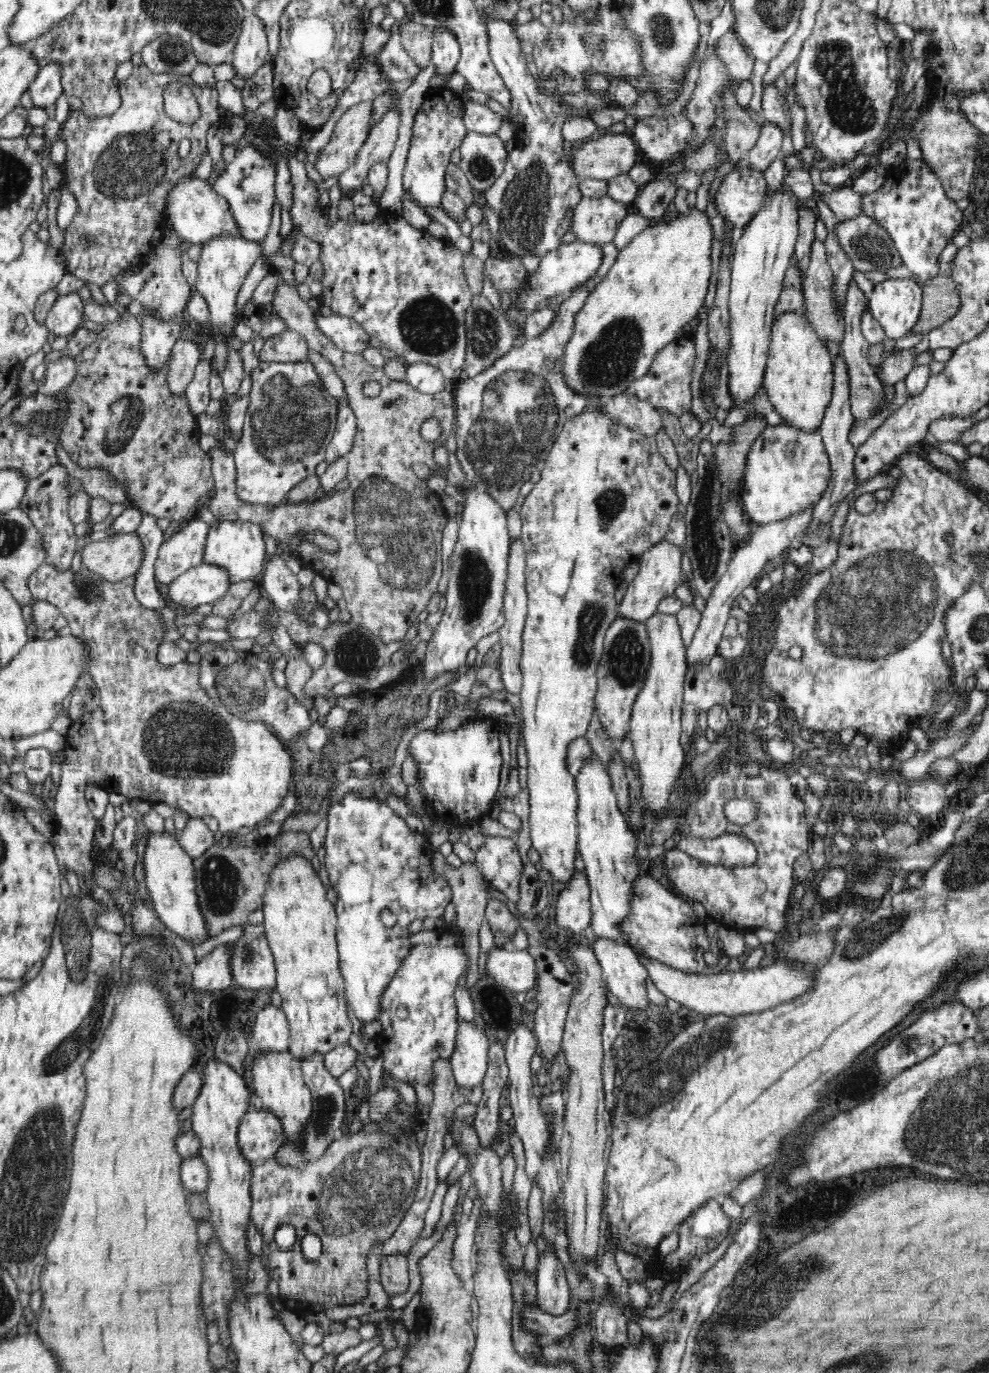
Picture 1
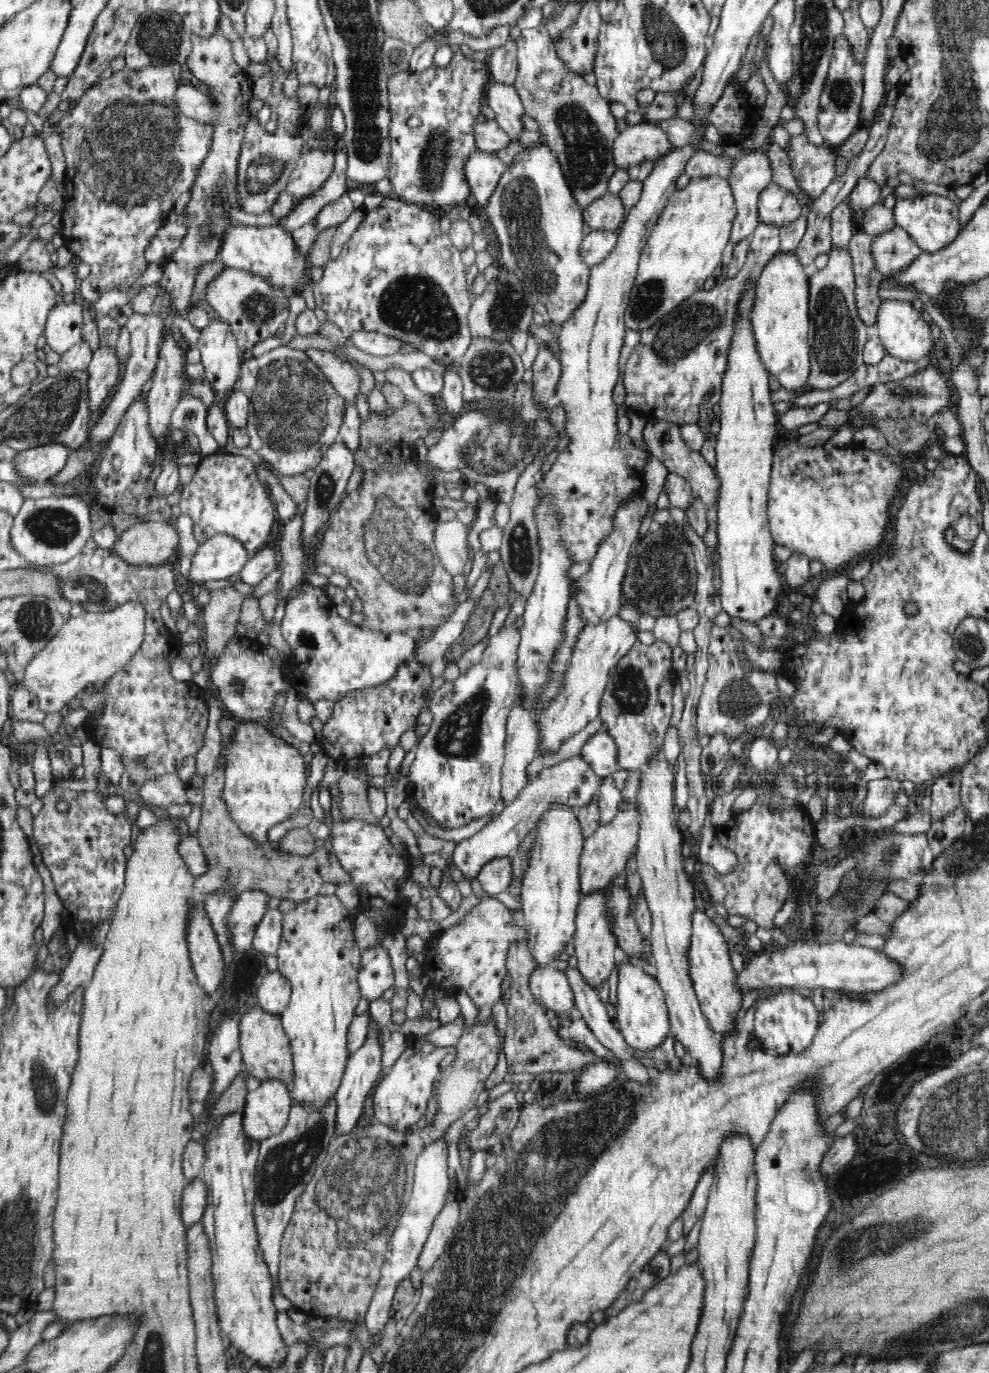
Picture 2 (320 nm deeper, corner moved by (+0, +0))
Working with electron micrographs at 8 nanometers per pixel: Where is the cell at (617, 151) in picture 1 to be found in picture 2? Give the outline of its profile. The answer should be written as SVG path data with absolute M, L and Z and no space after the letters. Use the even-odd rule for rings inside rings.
M651 122L628 126L619 133L612 146L616 168L628 168L644 160L656 161L672 150L667 133Z

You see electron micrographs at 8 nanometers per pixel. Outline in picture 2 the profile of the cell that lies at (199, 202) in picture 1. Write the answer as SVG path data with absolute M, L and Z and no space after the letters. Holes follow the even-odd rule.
M282 224L270 226L234 225L228 226L222 240L219 260L226 268L246 270L248 273L265 278L272 286L285 290L285 294L300 294L306 288L309 272L306 255L298 253L298 247L292 238L292 232L286 231Z

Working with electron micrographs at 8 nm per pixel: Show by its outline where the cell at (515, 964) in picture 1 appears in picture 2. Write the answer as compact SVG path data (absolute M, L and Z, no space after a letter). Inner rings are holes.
M554 968L534 970L529 988L550 1015L564 1018L577 1015L575 996L564 971L558 972Z

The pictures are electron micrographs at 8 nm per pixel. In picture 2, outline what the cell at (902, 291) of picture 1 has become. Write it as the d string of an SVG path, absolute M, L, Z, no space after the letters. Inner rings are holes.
M881 300L876 326L878 326L879 337L887 354L894 358L914 362L920 358L926 358L930 354L930 350L934 348L935 339L930 333L930 325L924 321L920 311L916 310L908 301Z

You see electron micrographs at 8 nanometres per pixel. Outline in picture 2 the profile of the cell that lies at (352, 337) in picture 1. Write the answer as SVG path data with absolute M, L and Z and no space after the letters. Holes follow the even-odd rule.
M356 330L349 337L354 347L366 351L366 353L374 356L392 356L399 353L402 346L406 344L404 341L390 335L385 335L376 331Z

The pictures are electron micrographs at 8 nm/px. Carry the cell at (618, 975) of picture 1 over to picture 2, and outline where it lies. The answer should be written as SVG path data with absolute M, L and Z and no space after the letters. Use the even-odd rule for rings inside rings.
M628 962L619 966L617 997L613 1017L628 1046L636 1050L648 1050L660 1046L669 1035L670 1024L665 996L659 983L642 968Z

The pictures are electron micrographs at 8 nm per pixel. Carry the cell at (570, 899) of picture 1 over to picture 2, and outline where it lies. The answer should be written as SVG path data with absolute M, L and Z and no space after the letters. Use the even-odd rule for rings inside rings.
M634 800L631 802L621 801L614 820L610 824L600 825L590 838L585 839L578 870L580 900L588 893L606 887L616 875L623 874L630 856L637 852L639 820Z

